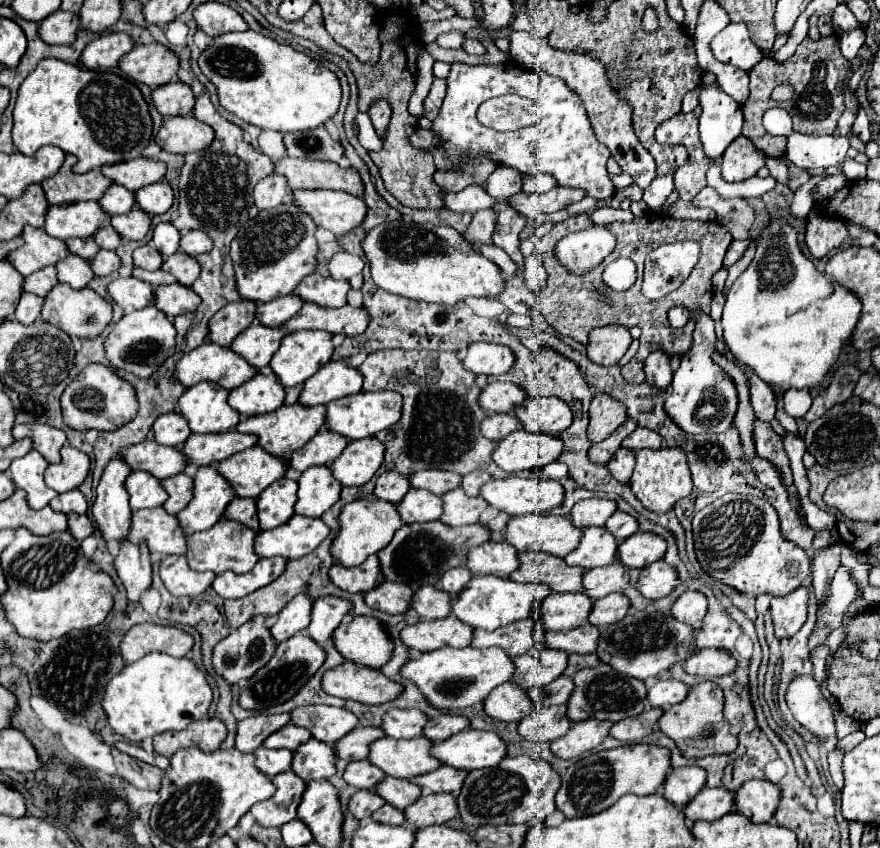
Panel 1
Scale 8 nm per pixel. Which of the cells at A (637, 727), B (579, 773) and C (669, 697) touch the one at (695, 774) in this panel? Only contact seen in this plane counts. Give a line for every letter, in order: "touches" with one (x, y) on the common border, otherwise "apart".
A: apart
B: touches (666, 778)
C: apart

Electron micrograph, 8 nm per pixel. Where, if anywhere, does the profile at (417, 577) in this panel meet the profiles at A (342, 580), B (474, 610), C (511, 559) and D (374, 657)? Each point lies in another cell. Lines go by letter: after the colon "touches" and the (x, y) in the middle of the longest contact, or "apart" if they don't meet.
A: touches (379, 567)
B: apart
C: touches (473, 547)
D: apart

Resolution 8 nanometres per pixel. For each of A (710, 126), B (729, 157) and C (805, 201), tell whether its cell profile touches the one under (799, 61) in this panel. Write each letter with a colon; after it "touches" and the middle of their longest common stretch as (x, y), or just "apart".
A: touches (743, 119)
B: touches (755, 144)
C: touches (803, 184)

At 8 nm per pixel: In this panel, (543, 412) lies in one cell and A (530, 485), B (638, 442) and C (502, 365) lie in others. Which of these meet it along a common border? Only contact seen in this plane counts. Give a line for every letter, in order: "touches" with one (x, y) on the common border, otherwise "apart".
A: apart
B: apart
C: apart

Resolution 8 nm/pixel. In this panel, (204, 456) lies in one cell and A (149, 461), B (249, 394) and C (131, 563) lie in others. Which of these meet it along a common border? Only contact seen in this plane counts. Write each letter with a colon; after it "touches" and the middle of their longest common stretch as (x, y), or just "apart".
A: touches (183, 455)
B: apart
C: apart

